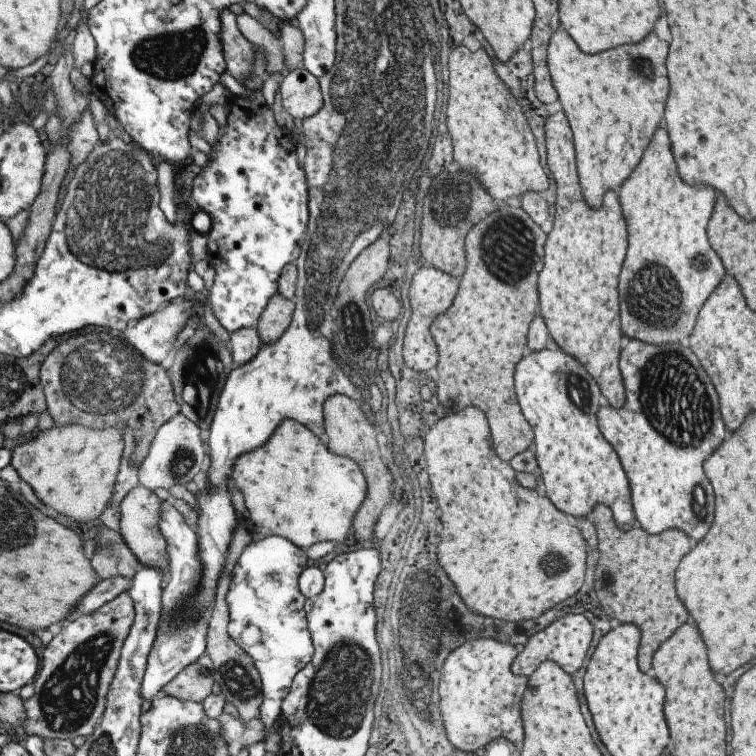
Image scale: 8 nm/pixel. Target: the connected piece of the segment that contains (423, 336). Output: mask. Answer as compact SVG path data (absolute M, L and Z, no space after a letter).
M431 265L419 267L412 275L408 288L411 316L404 330L402 344L403 362L416 373L424 374L437 366L437 348L429 332L429 325L439 314L445 312L455 298L458 280Z

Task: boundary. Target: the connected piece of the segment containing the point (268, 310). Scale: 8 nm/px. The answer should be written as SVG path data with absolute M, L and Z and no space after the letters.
M275 293L265 305L256 322L256 332L262 344L273 344L289 326L294 309L293 299Z

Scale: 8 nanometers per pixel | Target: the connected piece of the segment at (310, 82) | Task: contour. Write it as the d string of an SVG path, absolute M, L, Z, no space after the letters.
M303 68L289 71L280 81L277 94L283 110L299 120L315 114L323 104L318 80Z

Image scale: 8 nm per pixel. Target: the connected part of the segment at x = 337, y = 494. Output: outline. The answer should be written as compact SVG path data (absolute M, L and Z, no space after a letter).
M289 419L281 420L265 444L237 456L233 460L229 477L242 494L249 514L243 523L254 539L277 535L304 550L323 541L334 544L348 542L351 535L350 523L366 492L363 473L353 460L329 452L322 438L317 438L308 428Z

